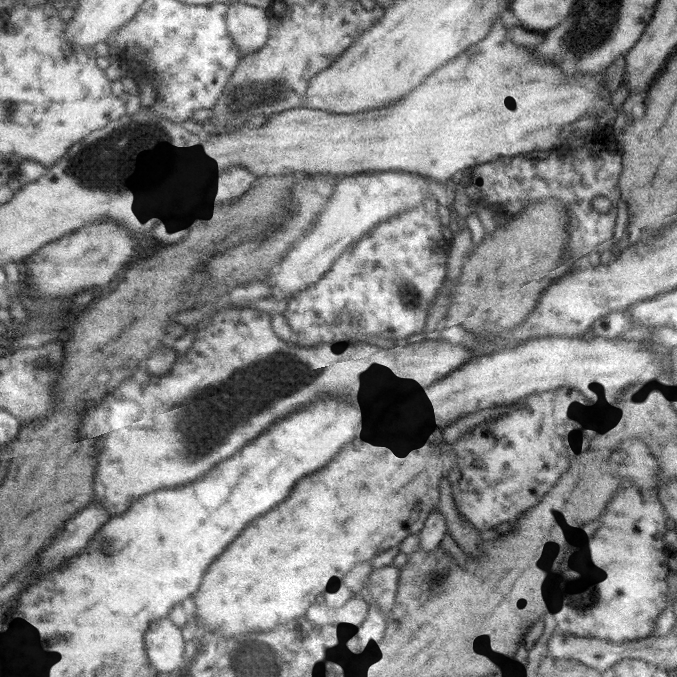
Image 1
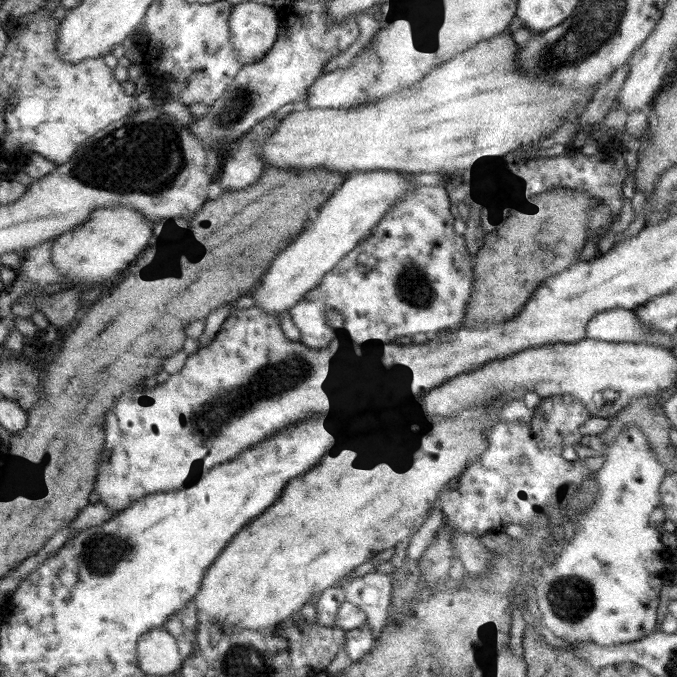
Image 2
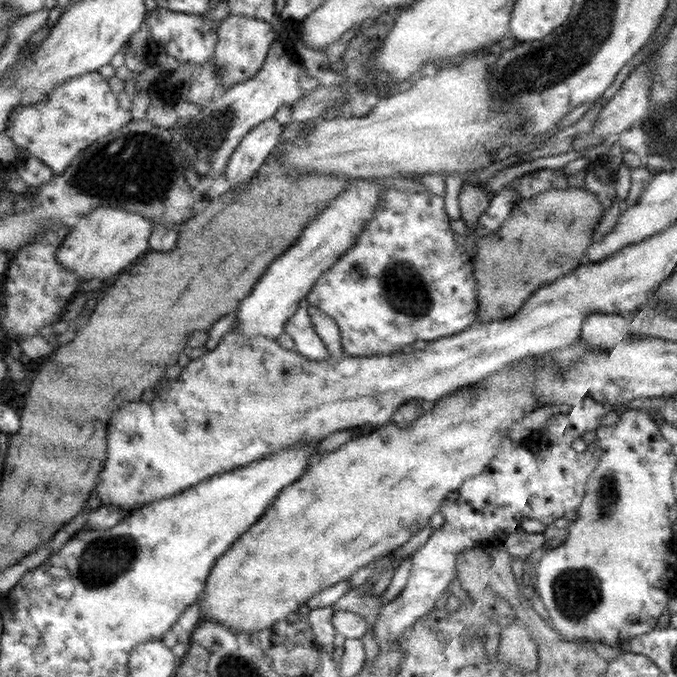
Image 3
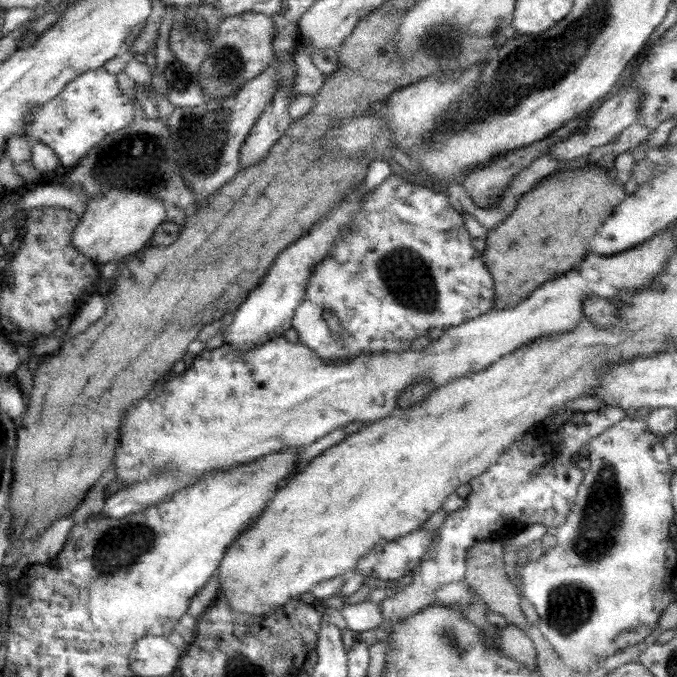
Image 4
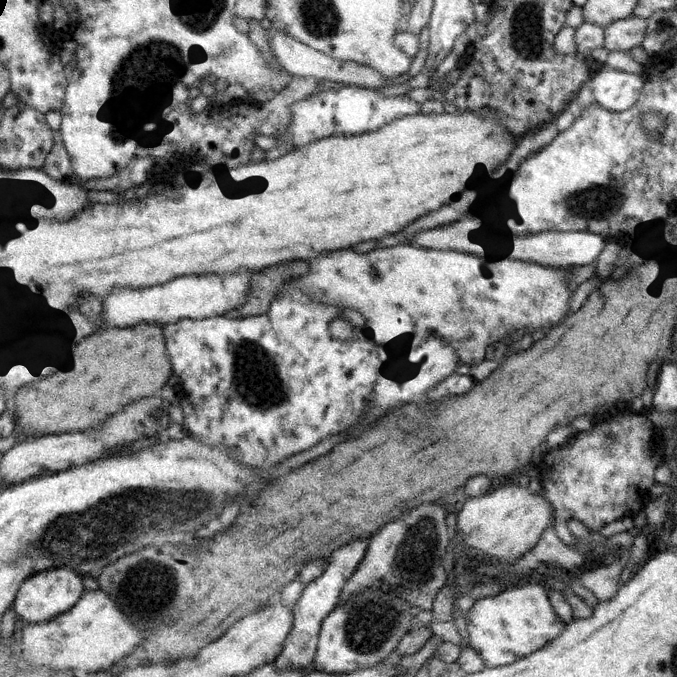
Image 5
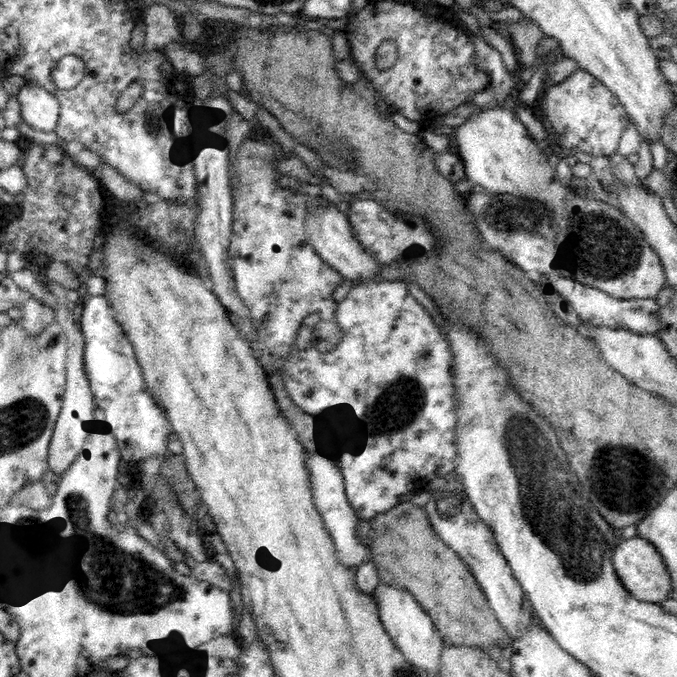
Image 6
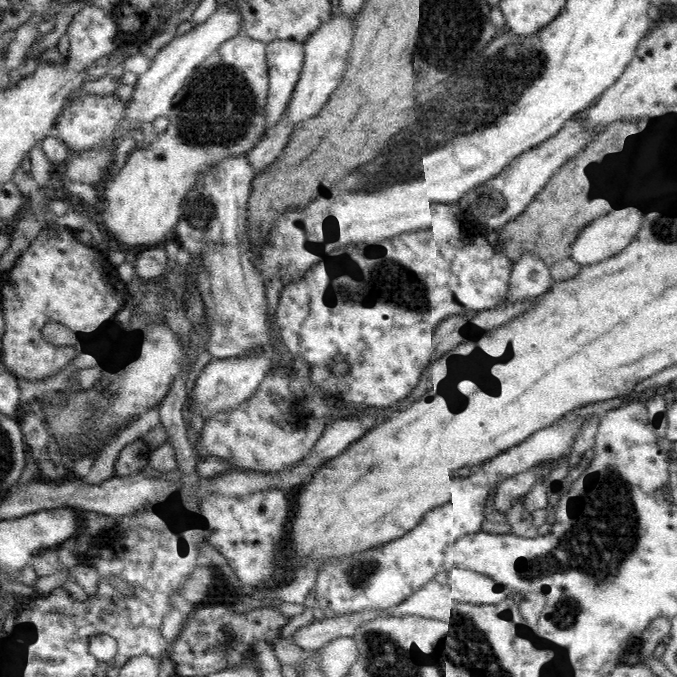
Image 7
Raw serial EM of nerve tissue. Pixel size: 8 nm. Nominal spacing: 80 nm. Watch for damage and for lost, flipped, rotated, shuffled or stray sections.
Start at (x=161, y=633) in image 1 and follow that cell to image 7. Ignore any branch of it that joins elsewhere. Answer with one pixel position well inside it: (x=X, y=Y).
(x=140, y=675)

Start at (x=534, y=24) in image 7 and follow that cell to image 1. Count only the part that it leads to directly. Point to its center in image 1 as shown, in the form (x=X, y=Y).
(x=544, y=1)

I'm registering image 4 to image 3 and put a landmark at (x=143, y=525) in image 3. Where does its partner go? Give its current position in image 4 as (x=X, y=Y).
(x=149, y=517)

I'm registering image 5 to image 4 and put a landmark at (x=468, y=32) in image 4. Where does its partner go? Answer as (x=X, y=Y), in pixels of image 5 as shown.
(x=124, y=593)

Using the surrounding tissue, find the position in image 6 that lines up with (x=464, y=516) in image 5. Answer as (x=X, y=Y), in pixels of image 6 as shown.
(x=488, y=181)

